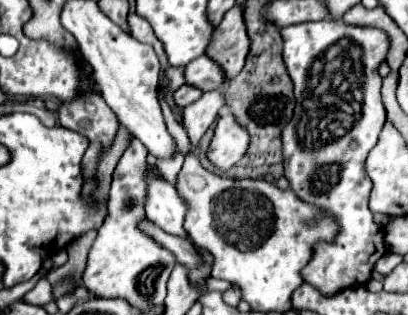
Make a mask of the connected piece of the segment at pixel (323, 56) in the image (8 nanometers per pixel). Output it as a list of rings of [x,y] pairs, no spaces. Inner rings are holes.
[[[322,19],[312,23],[300,23],[282,29],[284,37],[284,63],[292,75],[296,111],[292,123],[282,131],[284,145],[284,175],[290,179],[290,189],[304,201],[318,205],[332,213],[340,223],[340,235],[334,243],[322,243],[314,247],[314,257],[304,267],[304,281],[314,283],[324,295],[334,295],[352,285],[368,283],[374,263],[386,253],[384,231],[374,223],[372,211],[368,209],[368,197],[372,181],[366,175],[366,157],[378,143],[380,131],[386,123],[386,109],[382,103],[382,77],[378,75],[380,63],[386,61],[390,49],[388,33],[376,27],[350,25],[342,19]]]

